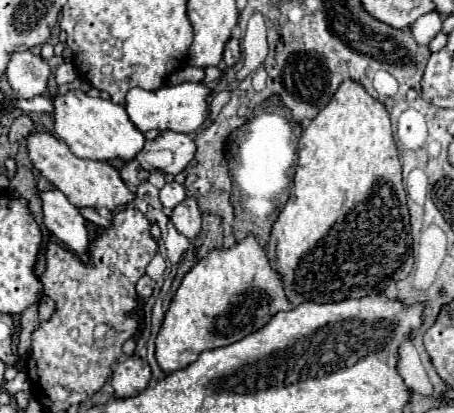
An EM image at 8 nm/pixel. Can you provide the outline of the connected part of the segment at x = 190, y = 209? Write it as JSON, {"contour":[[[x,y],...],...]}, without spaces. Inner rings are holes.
{"contour":[[[185,197],[183,203],[179,203],[175,209],[173,209],[173,215],[171,215],[171,223],[175,225],[175,229],[179,233],[183,233],[189,241],[195,239],[201,231],[201,211],[199,211],[199,205],[193,197]]]}

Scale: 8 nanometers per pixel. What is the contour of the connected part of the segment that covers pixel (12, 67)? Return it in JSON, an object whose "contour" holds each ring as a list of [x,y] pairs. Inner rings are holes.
{"contour":[[[17,51],[9,59],[5,75],[17,97],[31,99],[45,91],[51,69],[39,55],[31,51]]]}

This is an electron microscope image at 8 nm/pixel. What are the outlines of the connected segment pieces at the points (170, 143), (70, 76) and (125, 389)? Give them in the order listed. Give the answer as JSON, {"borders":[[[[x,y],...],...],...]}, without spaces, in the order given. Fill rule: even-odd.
{"borders":[[[[161,131],[157,135],[157,139],[153,141],[147,141],[145,151],[155,151],[155,149],[169,149],[173,153],[173,163],[171,167],[165,169],[165,173],[171,173],[171,175],[177,175],[181,173],[187,163],[193,159],[195,155],[195,143],[193,143],[193,137],[187,135],[187,133],[175,133],[175,131]]],[[[63,63],[63,65],[57,67],[57,71],[55,71],[55,79],[57,79],[59,85],[71,83],[71,81],[77,79],[77,71],[75,71],[75,67],[73,67],[71,63]]],[[[125,355],[117,361],[113,375],[111,375],[111,385],[115,389],[117,397],[131,397],[141,393],[151,379],[151,369],[145,359],[139,355]]]]}

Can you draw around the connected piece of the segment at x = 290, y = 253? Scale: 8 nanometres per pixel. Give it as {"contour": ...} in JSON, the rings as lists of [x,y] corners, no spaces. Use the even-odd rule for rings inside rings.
{"contour":[[[345,79],[337,93],[331,97],[331,101],[327,103],[327,107],[323,107],[319,111],[319,115],[315,119],[311,119],[311,123],[303,129],[301,137],[299,137],[299,159],[297,159],[297,171],[295,171],[295,179],[293,179],[293,187],[289,193],[289,199],[285,203],[285,207],[279,211],[273,227],[271,227],[271,239],[267,245],[267,255],[269,261],[273,265],[275,271],[279,271],[283,275],[283,287],[287,293],[287,299],[293,305],[301,305],[301,303],[339,303],[339,299],[363,299],[367,295],[375,295],[375,291],[385,293],[389,285],[399,283],[401,279],[405,279],[413,267],[413,249],[411,249],[411,227],[409,227],[409,211],[407,211],[407,195],[401,183],[401,161],[399,161],[399,151],[393,139],[393,131],[391,131],[391,119],[389,113],[385,109],[385,105],[377,99],[373,99],[367,89],[353,79]]]}

